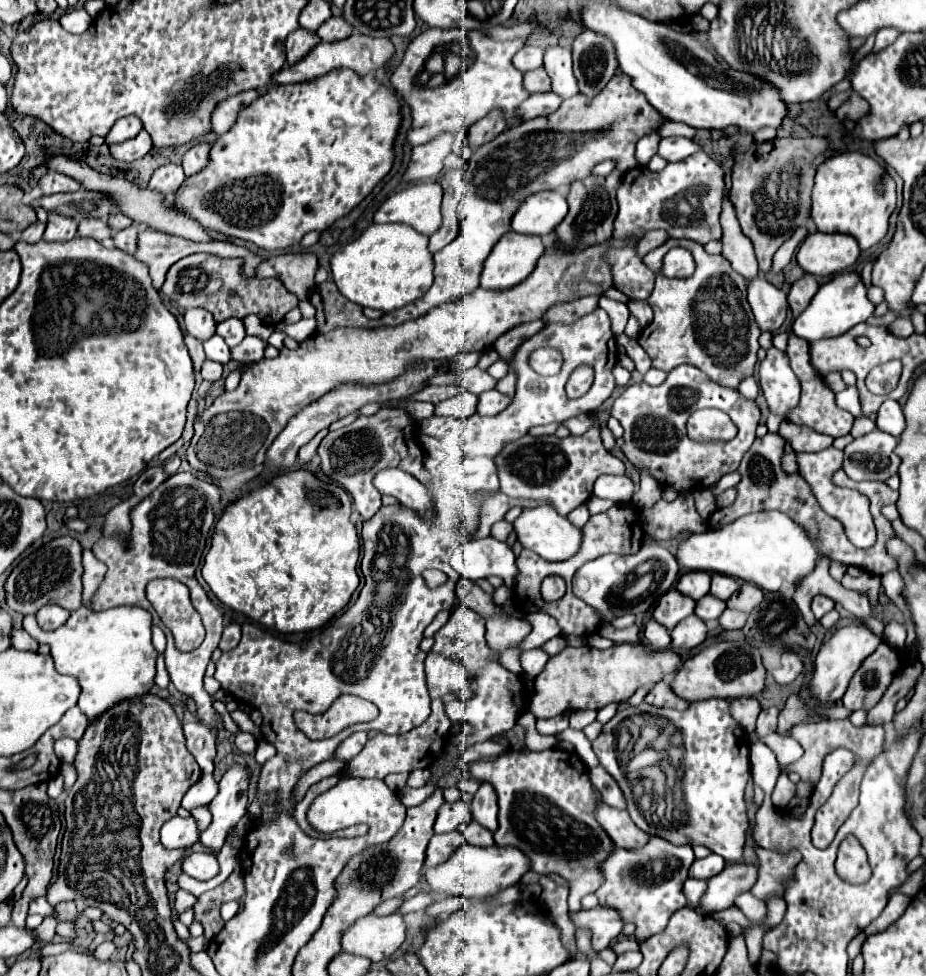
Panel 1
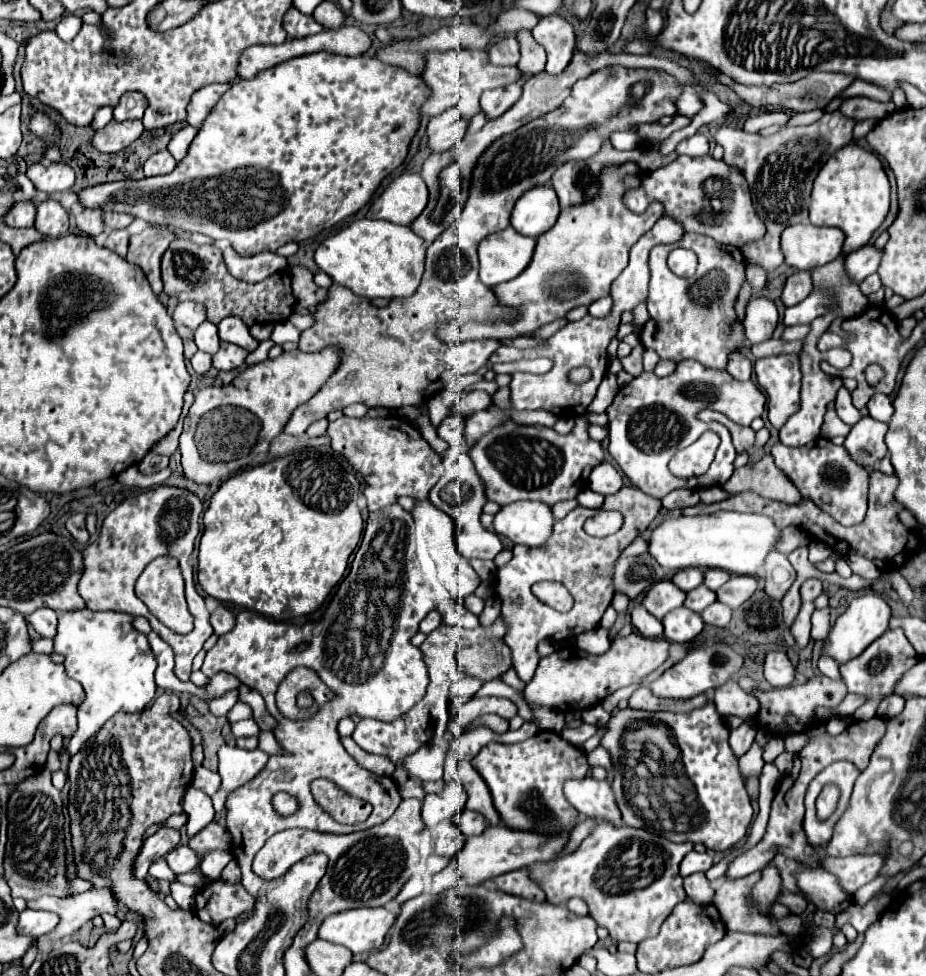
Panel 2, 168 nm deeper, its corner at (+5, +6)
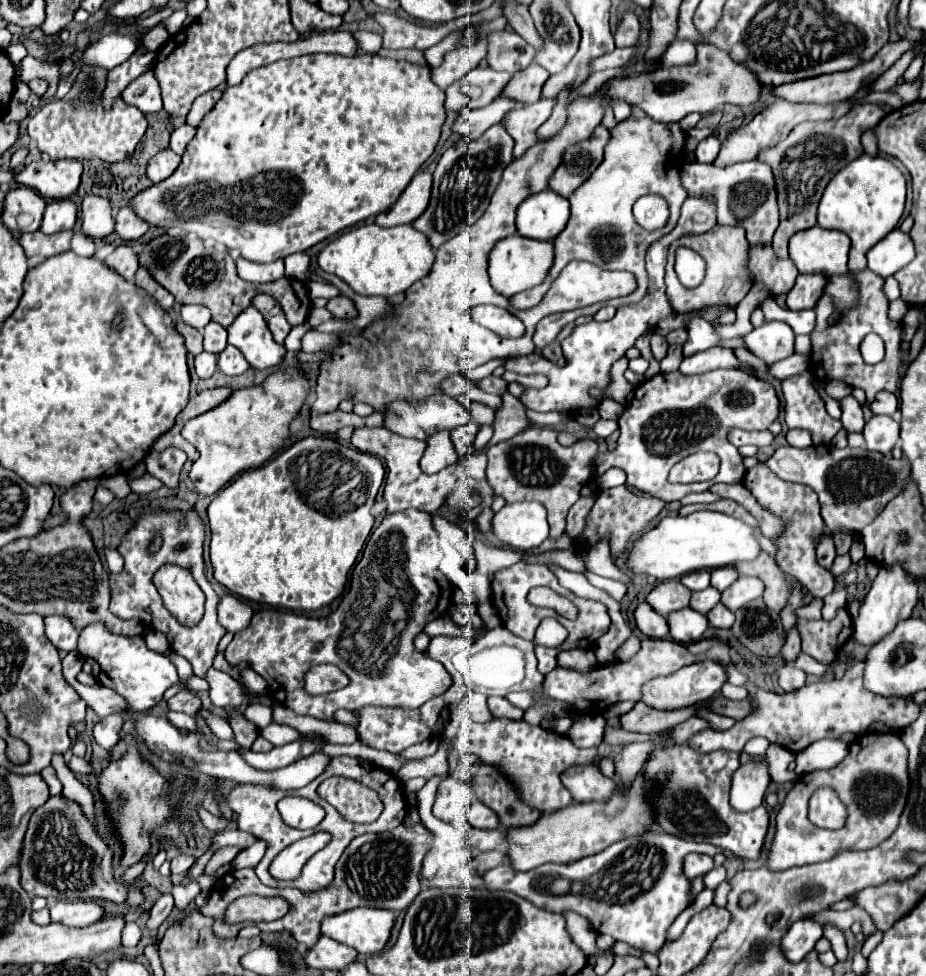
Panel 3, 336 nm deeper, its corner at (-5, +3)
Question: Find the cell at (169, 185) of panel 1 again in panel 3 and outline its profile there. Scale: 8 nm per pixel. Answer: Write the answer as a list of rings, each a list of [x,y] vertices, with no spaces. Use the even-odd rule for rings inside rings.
[[[162,150],[158,152],[150,162],[148,162],[148,168],[146,168],[146,174],[152,182],[162,182],[166,180],[180,164],[180,156],[172,150]]]

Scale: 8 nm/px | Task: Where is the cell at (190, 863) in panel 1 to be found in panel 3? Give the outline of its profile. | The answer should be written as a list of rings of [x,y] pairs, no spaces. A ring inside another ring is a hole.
[[[190,854],[176,856],[172,860],[172,874],[184,874],[192,866],[192,862],[194,862],[194,856],[190,856]]]

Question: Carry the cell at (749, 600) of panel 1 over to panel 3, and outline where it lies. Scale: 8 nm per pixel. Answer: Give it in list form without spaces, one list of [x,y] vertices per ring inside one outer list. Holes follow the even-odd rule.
[[[740,576],[732,588],[726,588],[722,592],[722,602],[728,606],[728,610],[736,612],[738,608],[742,608],[744,604],[760,598],[764,592],[764,584],[758,578],[750,578],[750,576]]]

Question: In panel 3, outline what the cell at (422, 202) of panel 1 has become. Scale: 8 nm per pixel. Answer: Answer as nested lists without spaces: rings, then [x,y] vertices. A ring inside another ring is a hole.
[[[418,172],[406,190],[400,194],[400,198],[382,214],[376,216],[378,226],[400,226],[400,224],[412,224],[412,220],[420,218],[424,208],[430,200],[430,188],[432,188],[432,174],[430,172]]]

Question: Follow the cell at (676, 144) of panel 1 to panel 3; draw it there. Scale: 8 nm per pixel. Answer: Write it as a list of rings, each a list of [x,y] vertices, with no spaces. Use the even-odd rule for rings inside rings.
[[[708,136],[706,140],[702,140],[696,146],[696,160],[712,164],[716,160],[716,156],[718,156],[718,150],[720,150],[720,140],[716,136]]]

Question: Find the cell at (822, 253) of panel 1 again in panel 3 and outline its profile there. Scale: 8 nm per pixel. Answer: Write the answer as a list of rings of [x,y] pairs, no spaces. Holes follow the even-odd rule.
[[[812,226],[800,230],[790,240],[790,260],[800,274],[844,274],[850,238],[840,230]]]

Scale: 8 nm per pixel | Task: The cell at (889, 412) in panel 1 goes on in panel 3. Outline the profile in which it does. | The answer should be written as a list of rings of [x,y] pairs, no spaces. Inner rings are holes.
[[[878,392],[876,400],[870,404],[870,410],[874,414],[894,416],[898,412],[898,398],[892,392]]]

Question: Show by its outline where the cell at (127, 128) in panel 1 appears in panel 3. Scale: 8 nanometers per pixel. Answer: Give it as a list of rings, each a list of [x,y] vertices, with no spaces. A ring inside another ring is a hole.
[[[152,70],[144,72],[136,80],[132,80],[120,96],[126,104],[132,104],[140,108],[144,114],[156,114],[162,110],[162,96],[160,96],[160,86],[152,74]]]

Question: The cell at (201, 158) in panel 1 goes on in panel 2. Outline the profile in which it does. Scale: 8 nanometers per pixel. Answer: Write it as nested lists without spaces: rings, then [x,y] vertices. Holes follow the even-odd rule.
[[[188,125],[188,127],[184,127],[184,129],[180,129],[178,133],[172,135],[172,139],[168,143],[168,151],[172,153],[172,157],[176,161],[182,161],[182,157],[186,157],[186,149],[190,147],[190,141],[194,139],[194,133],[198,133],[198,129]]]

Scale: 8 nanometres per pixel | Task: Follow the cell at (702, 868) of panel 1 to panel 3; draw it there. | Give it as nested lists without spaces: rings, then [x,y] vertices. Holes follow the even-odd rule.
[[[690,854],[684,858],[684,874],[694,880],[698,876],[704,876],[714,868],[714,860],[706,854]]]

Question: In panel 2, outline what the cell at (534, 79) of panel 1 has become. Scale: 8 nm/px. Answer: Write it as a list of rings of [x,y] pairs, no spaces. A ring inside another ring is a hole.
[[[520,29],[516,33],[516,39],[520,43],[520,53],[522,53],[522,57],[518,61],[518,69],[522,73],[530,73],[530,75],[542,73],[544,65],[546,65],[546,51],[534,41],[534,37],[528,29]]]

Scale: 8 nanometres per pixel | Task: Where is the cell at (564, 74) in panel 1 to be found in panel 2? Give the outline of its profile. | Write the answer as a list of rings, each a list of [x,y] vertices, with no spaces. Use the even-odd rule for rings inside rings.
[[[560,15],[540,17],[538,25],[532,29],[532,35],[548,53],[548,63],[544,71],[552,75],[562,73],[574,53],[576,35],[572,23],[568,23],[566,17]]]

